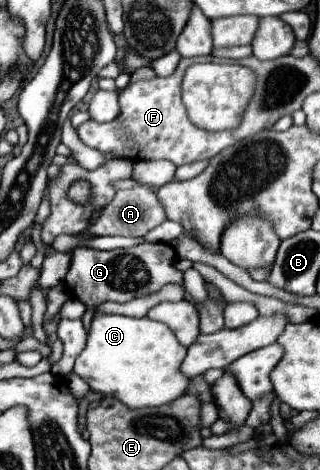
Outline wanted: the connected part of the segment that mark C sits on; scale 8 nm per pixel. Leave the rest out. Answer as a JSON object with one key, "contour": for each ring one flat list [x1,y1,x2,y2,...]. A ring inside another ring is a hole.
{"contour":[[93,314,89,334,87,334,87,346,75,360,75,374,81,376,93,392,117,398,129,408,163,406,163,404,173,402,187,390,189,378,185,378,179,370,185,354,187,354,187,348,177,342,173,332,163,322,149,320,147,316,131,318,131,316,121,316,121,314]]}

